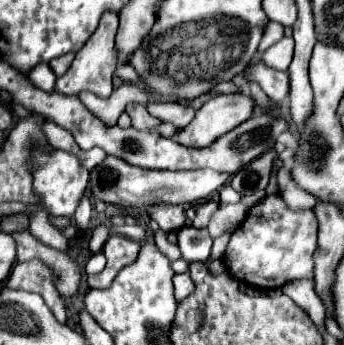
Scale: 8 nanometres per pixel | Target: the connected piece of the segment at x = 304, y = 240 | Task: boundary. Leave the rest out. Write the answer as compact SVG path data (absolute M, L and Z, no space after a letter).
M279 194L267 196L255 204L247 218L233 232L223 264L231 276L239 282L255 288L273 290L283 288L287 282L297 278L313 278L313 252L317 246L317 218L311 210L293 212L285 206Z

